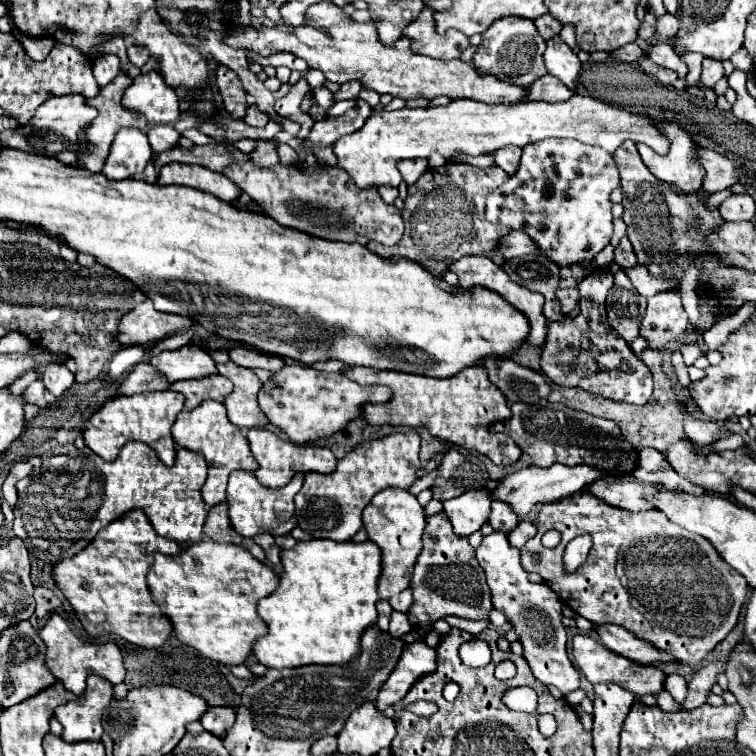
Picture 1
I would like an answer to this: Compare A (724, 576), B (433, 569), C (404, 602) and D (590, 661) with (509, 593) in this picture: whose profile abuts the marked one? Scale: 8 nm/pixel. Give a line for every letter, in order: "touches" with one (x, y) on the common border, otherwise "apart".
A: touches (554, 592)
B: touches (485, 577)
C: apart
D: touches (578, 670)

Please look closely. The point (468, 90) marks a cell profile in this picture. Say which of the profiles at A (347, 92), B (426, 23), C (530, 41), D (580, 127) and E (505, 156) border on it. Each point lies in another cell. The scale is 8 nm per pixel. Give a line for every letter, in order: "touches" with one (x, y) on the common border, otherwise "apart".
A: touches (353, 80)
B: touches (425, 54)
C: touches (497, 77)
D: touches (488, 103)
E: apart

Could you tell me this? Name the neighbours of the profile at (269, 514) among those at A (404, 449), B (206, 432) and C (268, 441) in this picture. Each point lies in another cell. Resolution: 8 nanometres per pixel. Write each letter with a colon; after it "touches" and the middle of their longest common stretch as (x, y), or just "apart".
A: touches (295, 496)
B: touches (229, 476)
C: touches (274, 487)

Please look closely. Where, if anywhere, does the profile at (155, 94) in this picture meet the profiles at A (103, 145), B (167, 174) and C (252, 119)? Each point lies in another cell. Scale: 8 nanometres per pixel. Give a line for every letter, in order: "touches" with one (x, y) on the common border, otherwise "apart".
A: touches (128, 109)
B: apart
C: apart

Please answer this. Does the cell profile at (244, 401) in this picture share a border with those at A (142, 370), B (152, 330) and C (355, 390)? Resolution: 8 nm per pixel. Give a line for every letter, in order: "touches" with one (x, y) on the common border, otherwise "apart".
A: apart
B: apart
C: touches (259, 406)

